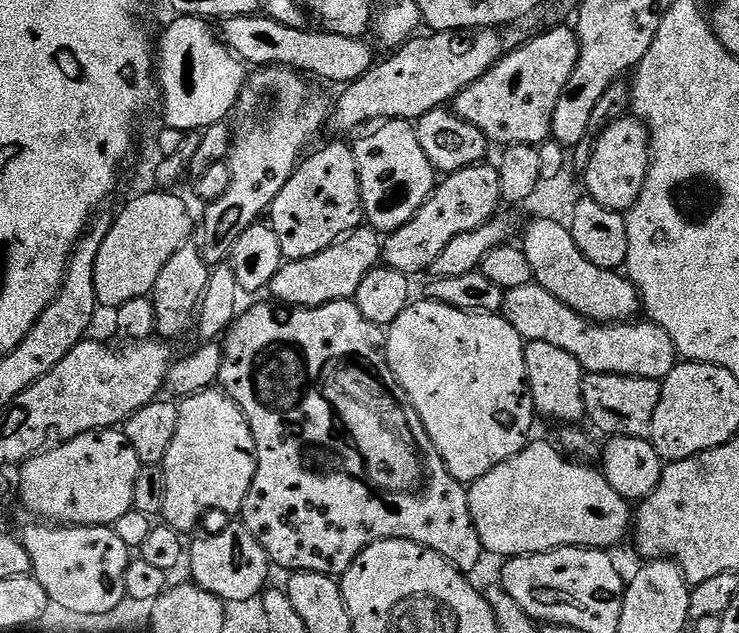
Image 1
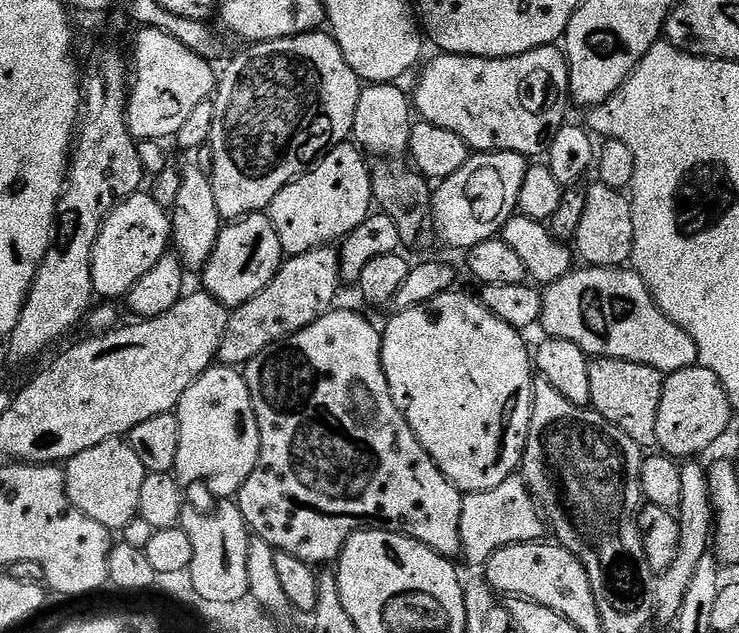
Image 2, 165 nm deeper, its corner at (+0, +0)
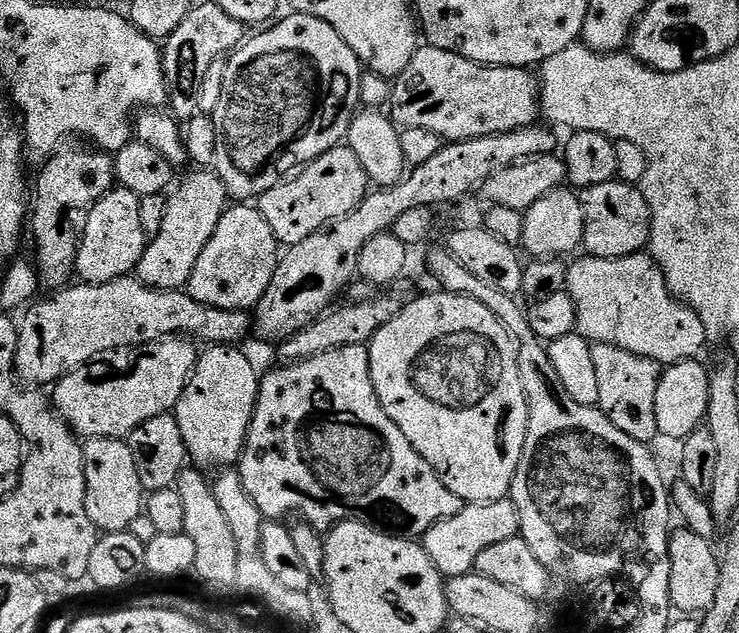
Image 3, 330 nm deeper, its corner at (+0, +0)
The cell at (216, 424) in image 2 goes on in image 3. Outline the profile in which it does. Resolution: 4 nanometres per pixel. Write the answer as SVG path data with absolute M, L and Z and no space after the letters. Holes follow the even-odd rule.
M236 346L205 347L174 409L191 463L204 470L227 469L235 465L244 452L244 440L260 394L260 376L247 354L240 351L244 350Z

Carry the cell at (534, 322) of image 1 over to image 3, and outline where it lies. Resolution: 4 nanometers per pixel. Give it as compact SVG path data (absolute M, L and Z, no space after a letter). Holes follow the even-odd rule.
M635 252L626 258L594 258L587 254L581 257L581 260L573 259L568 264L566 289L574 302L576 331L580 335L592 344L618 346L622 350L630 350L630 354L650 358L661 366L681 364L684 360L695 360L701 355L699 352L703 350L704 343L710 340L706 326L702 326L702 318L698 318L694 310L673 297L672 291L666 286L662 270L651 255Z

